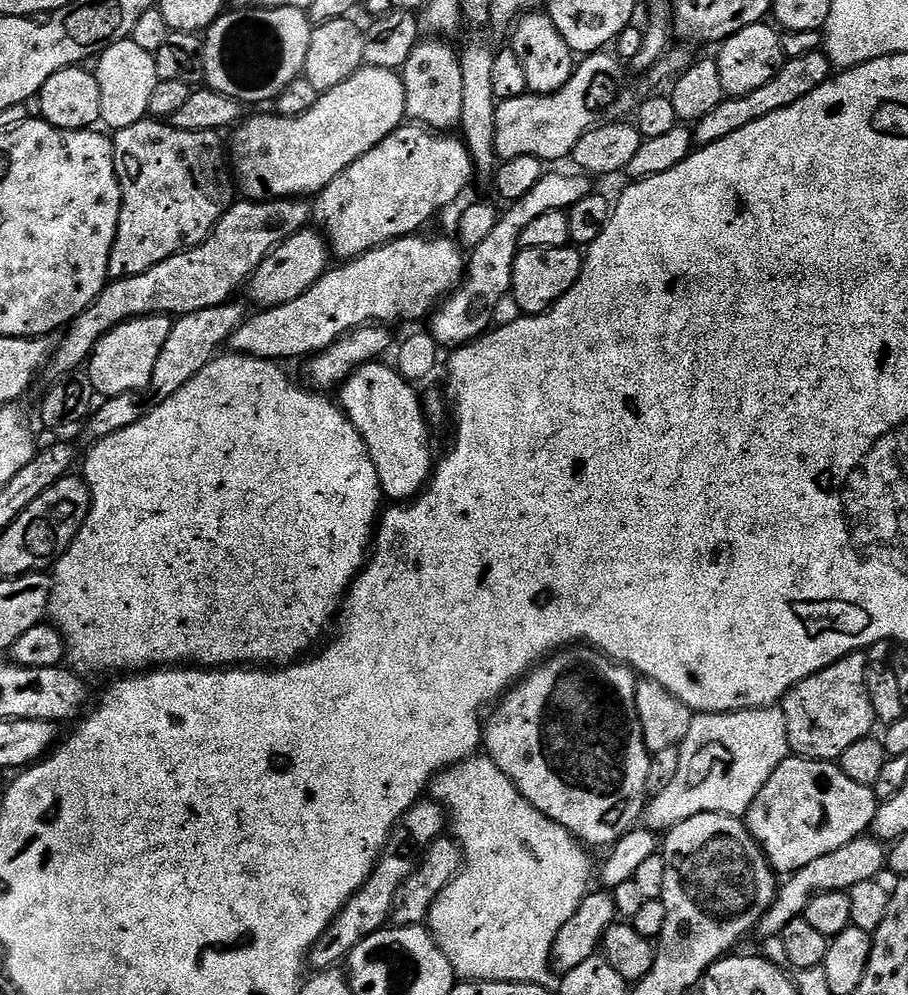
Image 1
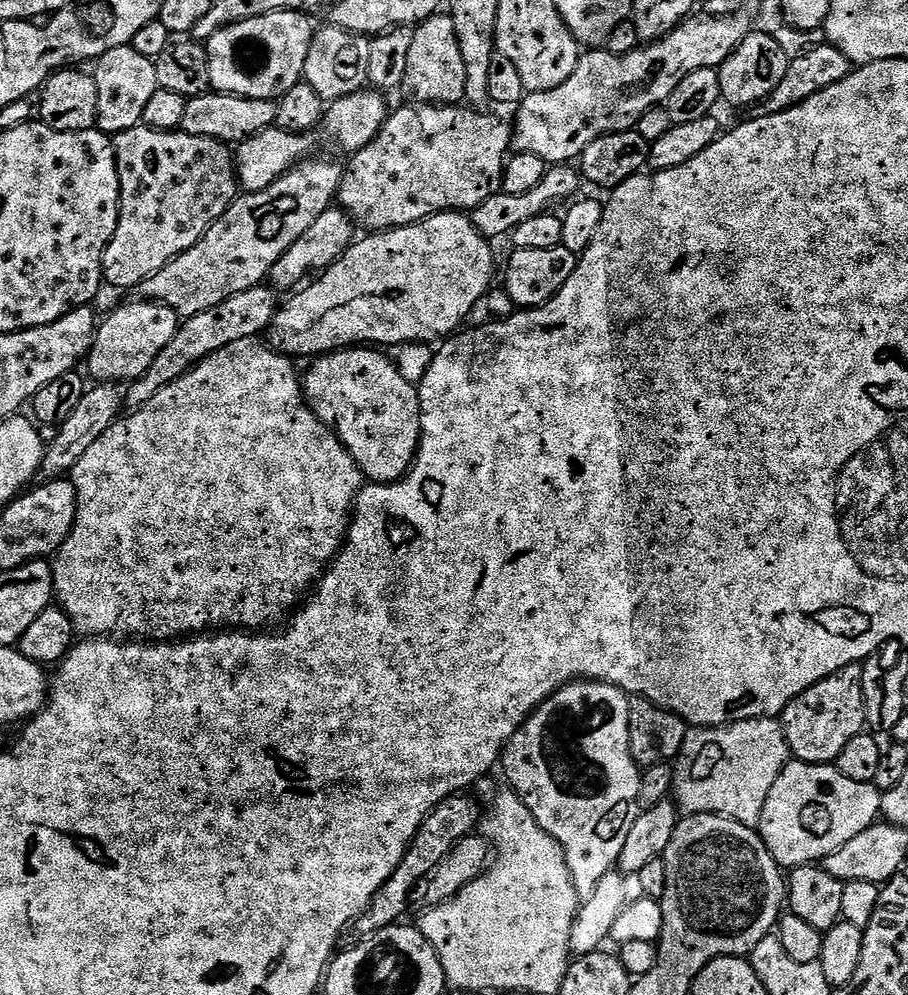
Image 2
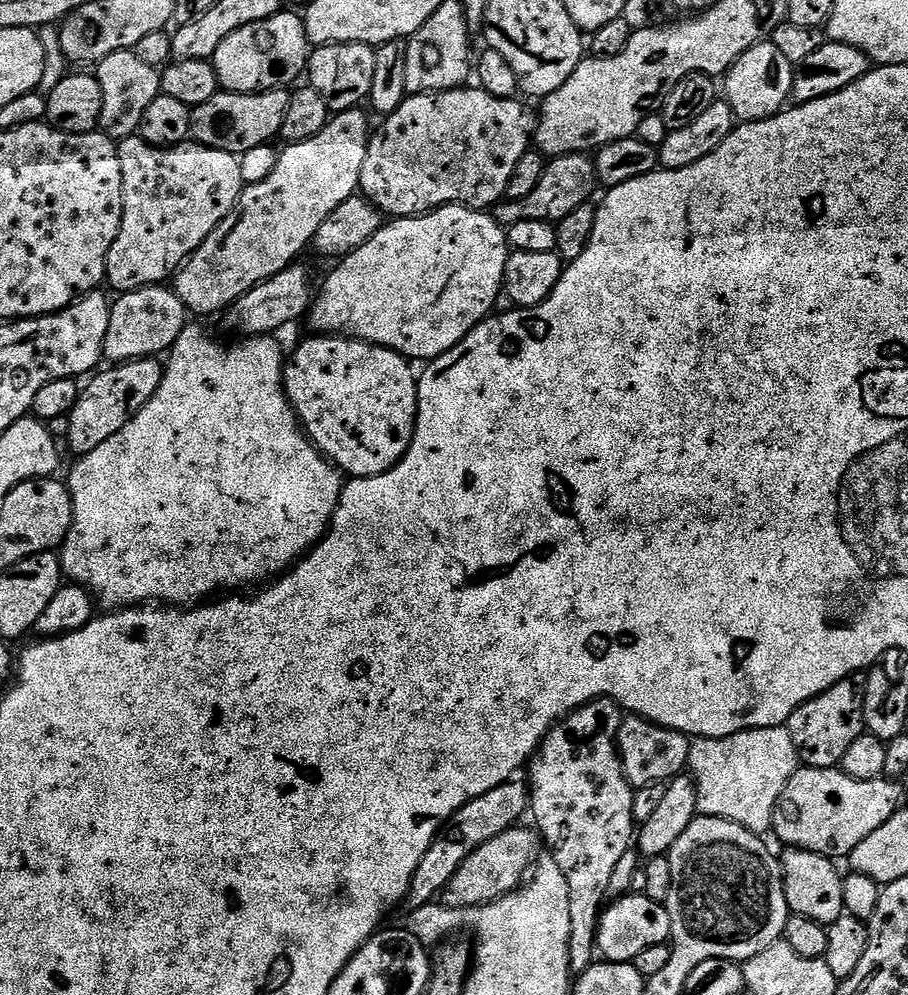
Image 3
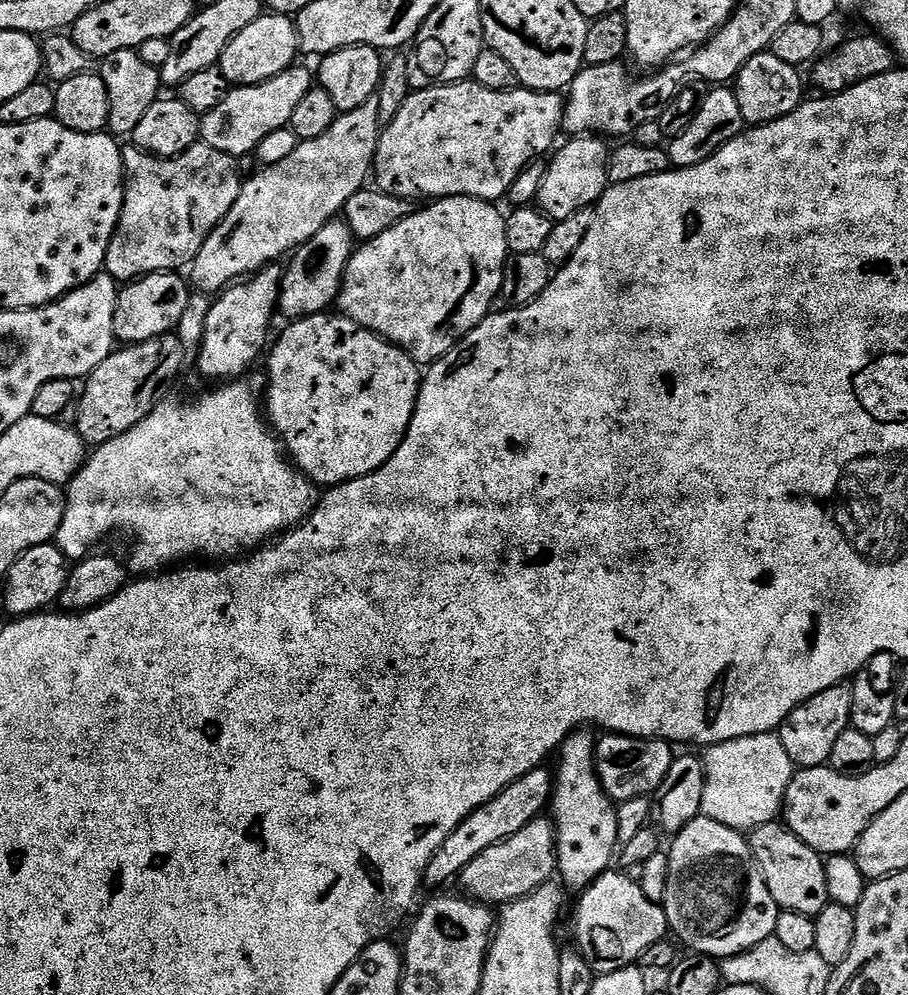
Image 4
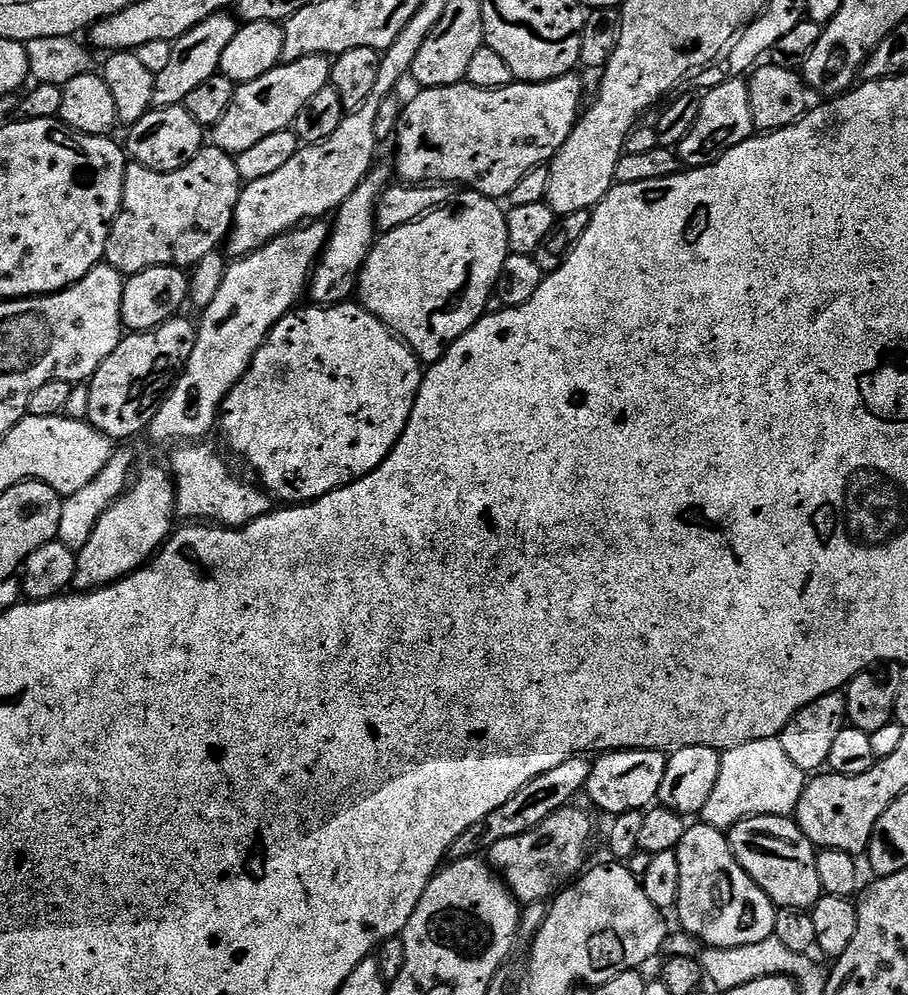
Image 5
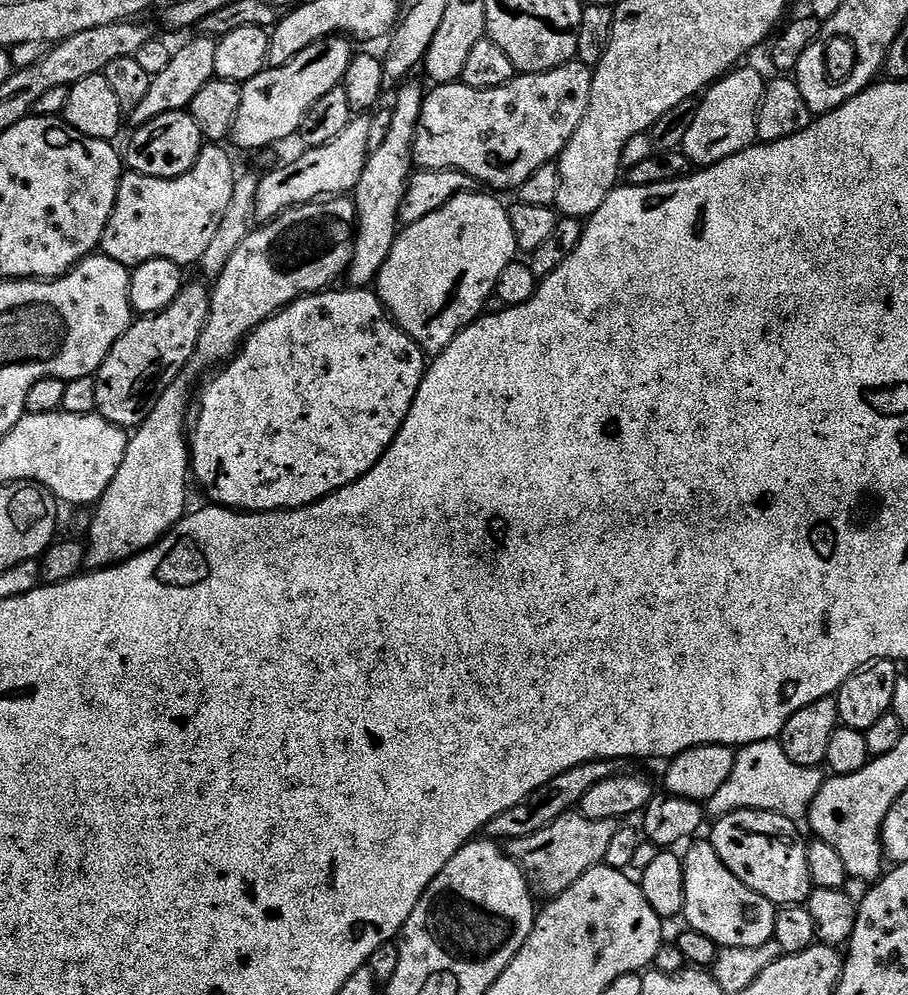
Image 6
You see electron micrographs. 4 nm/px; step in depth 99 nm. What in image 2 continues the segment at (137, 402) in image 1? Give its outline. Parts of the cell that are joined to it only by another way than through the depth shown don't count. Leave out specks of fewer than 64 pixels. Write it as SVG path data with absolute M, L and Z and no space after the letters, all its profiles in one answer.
M261 286L246 290L242 294L234 294L226 298L226 302L218 302L218 306L213 306L210 310L202 310L202 314L187 317L174 334L174 338L170 338L166 350L162 350L162 354L154 358L154 366L146 370L141 380L133 380L127 385L127 407L132 410L141 408L146 402L150 402L150 398L157 396L167 384L182 378L191 368L202 363L207 356L218 350L226 350L230 342L242 342L242 338L259 337L267 333L272 327L277 307L276 289L271 286Z

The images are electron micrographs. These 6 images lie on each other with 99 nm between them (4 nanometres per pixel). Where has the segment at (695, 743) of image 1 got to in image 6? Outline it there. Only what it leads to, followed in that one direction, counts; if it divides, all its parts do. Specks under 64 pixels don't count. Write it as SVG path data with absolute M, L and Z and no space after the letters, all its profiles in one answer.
M779 739L745 744L736 752L734 770L730 770L730 778L722 782L722 790L706 801L706 812L712 818L728 816L732 812L776 812L788 820L800 822L807 817L808 807L814 802L825 779L820 768L807 768L798 766L798 762L790 762Z

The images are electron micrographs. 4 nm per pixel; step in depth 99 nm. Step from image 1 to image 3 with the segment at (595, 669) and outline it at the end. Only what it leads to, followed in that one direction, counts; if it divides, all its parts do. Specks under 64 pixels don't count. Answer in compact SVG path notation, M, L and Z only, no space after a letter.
M591 700L556 721L526 765L530 816L536 819L535 827L543 843L548 843L547 851L558 862L569 887L568 967L576 974L594 963L596 926L606 900L605 889L614 866L634 840L634 789L624 776L616 752L621 719L622 709L615 700Z

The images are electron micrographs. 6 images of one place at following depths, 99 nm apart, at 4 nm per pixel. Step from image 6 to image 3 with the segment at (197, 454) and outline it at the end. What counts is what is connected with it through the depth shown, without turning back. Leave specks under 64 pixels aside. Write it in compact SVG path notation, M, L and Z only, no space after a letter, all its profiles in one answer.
M316 334L304 340L287 357L284 366L284 394L313 444L349 477L377 476L388 472L406 454L416 429L418 410L417 373L400 353L331 334Z

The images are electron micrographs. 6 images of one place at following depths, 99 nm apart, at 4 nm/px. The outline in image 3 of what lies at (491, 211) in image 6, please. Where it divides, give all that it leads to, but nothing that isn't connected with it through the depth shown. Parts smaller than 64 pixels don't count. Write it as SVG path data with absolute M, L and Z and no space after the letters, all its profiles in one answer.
M461 203L445 204L423 216L393 219L381 226L370 242L358 246L358 250L337 263L340 265L325 278L324 285L319 285L306 324L313 328L313 333L364 340L394 350L412 362L434 361L488 319L496 299L502 296L509 255L505 225L484 210Z

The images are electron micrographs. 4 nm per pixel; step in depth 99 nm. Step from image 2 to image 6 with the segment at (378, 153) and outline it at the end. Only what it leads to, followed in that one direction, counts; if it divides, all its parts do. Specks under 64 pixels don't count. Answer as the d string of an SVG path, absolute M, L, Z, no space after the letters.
M573 62L571 64L563 64L560 68L555 68L549 72L517 74L513 76L510 82L506 82L501 88L491 88L490 90L474 90L462 82L441 84L433 87L431 89L433 92L429 91L427 95L425 95L420 116L416 119L416 137L414 138L414 146L412 147L413 165L420 170L450 170L453 168L455 172L464 172L467 176L473 176L481 185L489 184L489 186L484 185L489 189L519 189L520 184L526 182L526 178L530 178L530 174L534 174L534 170L538 170L538 166L546 166L547 164L553 163L553 161L559 157L560 151L570 142L574 130L578 130L578 122L582 122L582 118L586 114L586 106L590 102L592 74L593 69L589 67L589 65Z

